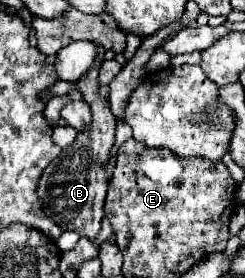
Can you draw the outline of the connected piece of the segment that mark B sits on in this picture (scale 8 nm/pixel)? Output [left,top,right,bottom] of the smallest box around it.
[39,44,115,240]

